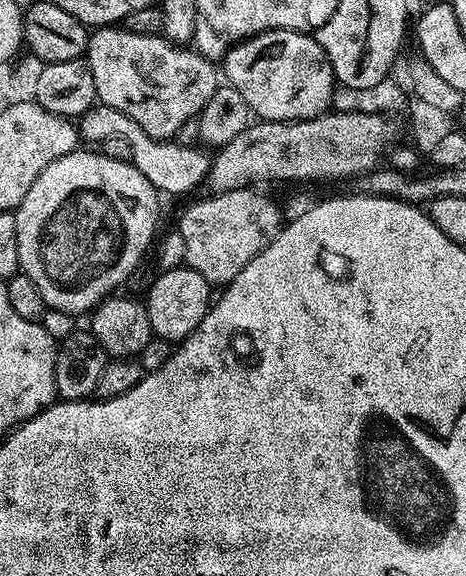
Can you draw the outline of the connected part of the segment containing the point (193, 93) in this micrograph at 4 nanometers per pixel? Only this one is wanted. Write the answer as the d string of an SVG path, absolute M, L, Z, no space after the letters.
M118 24L89 35L84 61L90 65L97 101L132 116L148 136L159 140L173 139L185 122L193 123L220 85L219 67L197 50L169 42L161 33L141 34Z

